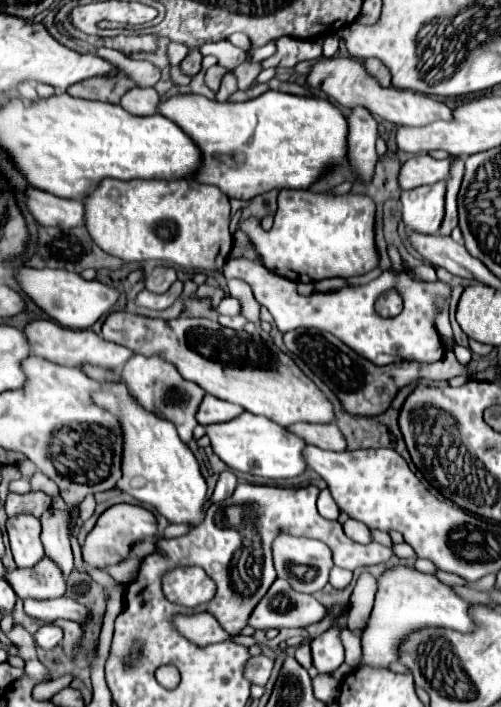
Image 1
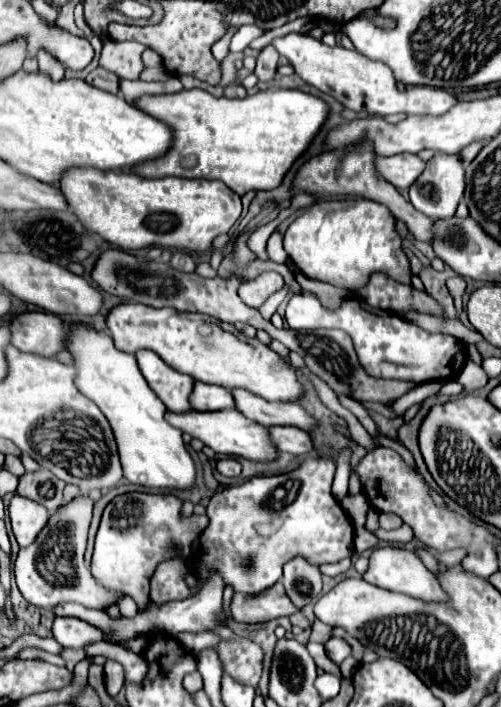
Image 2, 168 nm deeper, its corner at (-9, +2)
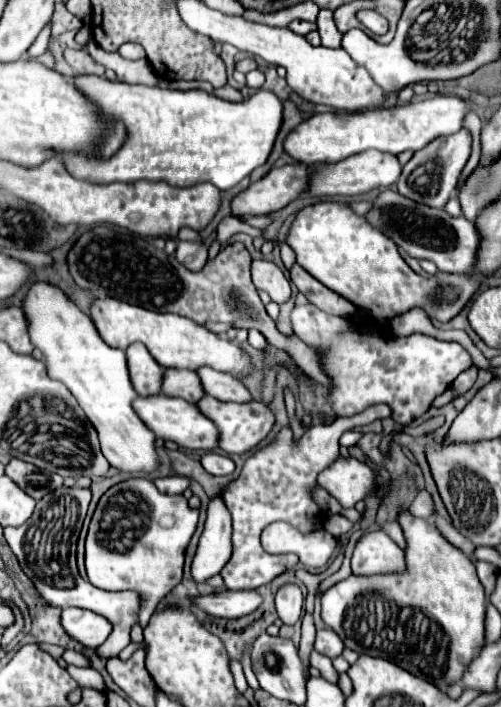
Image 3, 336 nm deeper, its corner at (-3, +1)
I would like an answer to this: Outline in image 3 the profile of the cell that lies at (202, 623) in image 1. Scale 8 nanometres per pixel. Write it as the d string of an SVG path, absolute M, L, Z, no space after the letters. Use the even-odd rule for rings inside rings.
M215 497L207 507L207 521L199 547L191 565L191 575L197 583L205 583L221 573L231 557L231 517L221 499Z

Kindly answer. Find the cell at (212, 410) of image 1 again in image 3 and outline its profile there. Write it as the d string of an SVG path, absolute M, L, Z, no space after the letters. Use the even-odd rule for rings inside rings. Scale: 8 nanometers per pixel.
M165 369L165 395L169 397L181 397L189 403L199 403L205 397L205 389L201 385L201 379L197 373L189 369Z

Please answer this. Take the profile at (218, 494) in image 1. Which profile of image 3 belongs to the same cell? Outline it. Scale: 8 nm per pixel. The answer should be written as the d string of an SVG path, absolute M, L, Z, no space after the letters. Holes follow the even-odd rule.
M207 453L201 457L201 465L211 475L231 475L235 471L235 463L221 453Z

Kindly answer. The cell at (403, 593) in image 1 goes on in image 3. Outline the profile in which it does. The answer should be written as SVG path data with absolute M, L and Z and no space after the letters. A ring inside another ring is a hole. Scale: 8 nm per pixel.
M373 531L363 535L351 557L353 575L389 575L405 573L405 553L383 533Z

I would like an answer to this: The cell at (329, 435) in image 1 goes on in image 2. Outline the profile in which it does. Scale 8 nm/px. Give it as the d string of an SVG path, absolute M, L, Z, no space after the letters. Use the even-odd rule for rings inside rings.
M233 388L231 394L235 396L235 410L251 420L259 420L263 426L297 426L301 430L311 430L315 426L313 416L295 402L269 402L241 388Z

